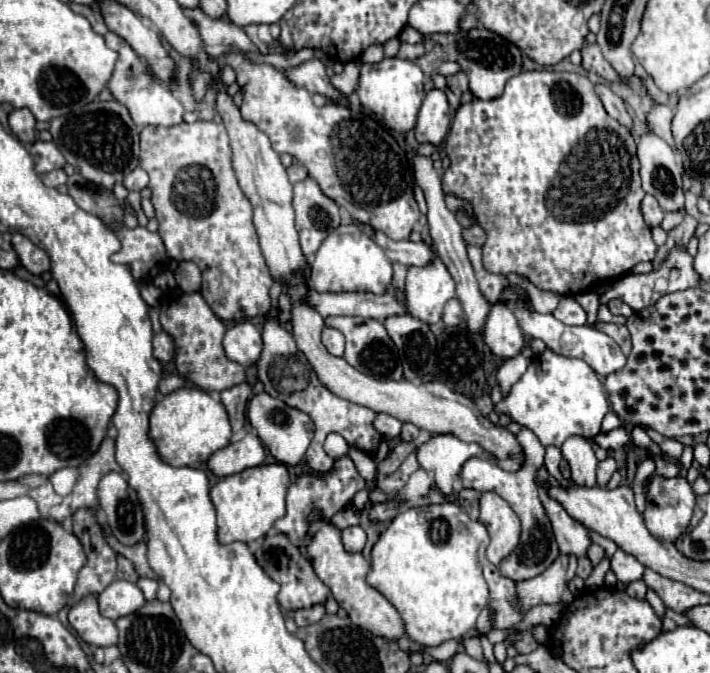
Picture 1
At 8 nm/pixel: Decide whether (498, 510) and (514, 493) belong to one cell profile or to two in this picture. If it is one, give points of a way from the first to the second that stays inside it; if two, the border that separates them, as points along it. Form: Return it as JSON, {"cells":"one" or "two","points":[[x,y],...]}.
{"cells":"two","points":[[481,493],[494,491],[496,494],[499,494],[521,520],[519,544],[497,567]]}

